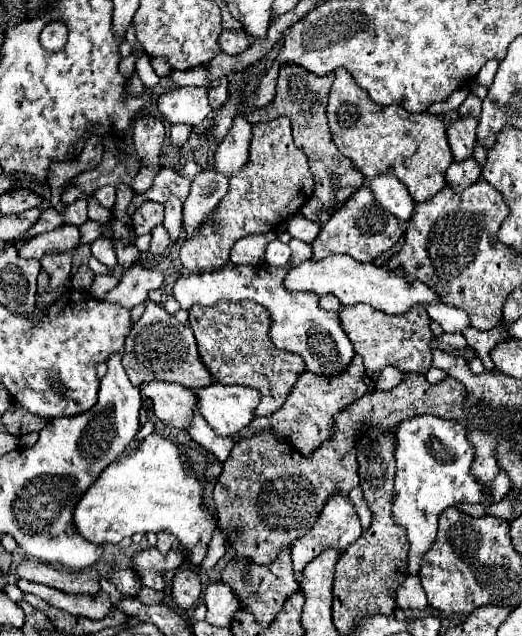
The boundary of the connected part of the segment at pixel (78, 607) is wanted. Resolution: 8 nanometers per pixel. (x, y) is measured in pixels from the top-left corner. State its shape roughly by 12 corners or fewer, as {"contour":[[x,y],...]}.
{"contour":[[19,580],[23,592],[43,598],[77,616],[103,618],[111,610],[109,594],[67,594]]}

